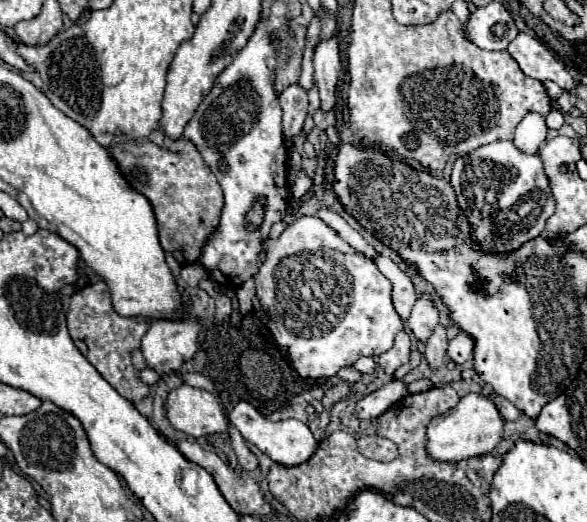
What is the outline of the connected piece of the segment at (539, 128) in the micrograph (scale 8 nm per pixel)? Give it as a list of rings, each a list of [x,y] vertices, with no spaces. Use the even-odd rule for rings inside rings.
[[[529,112],[521,122],[519,126],[515,128],[515,146],[523,152],[537,152],[539,146],[545,142],[545,136],[547,136],[547,124],[545,124],[545,118],[537,112]]]

